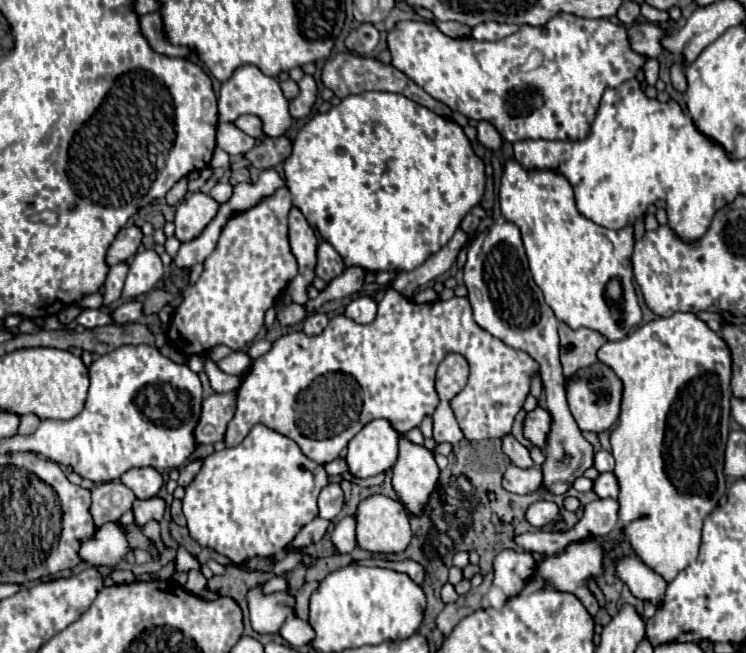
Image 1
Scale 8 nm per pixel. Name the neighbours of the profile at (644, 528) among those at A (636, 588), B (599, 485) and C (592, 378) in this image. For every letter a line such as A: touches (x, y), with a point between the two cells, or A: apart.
A: touches (652, 569)
B: touches (617, 483)
C: touches (621, 391)

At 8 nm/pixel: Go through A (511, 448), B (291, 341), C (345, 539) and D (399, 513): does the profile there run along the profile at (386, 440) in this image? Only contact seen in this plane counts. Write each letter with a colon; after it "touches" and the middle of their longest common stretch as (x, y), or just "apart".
A: apart
B: touches (369, 422)
C: apart
D: apart

